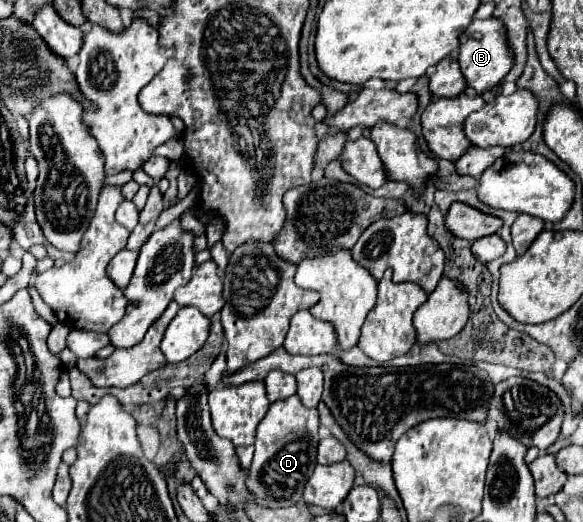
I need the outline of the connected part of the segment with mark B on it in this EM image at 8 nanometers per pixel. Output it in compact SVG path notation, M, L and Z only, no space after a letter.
M493 17L483 19L483 21L473 21L459 35L457 61L459 61L467 87L475 89L479 95L487 89L493 89L511 69L511 57L507 57L507 47L503 45L503 25L499 25L499 21L495 21Z

